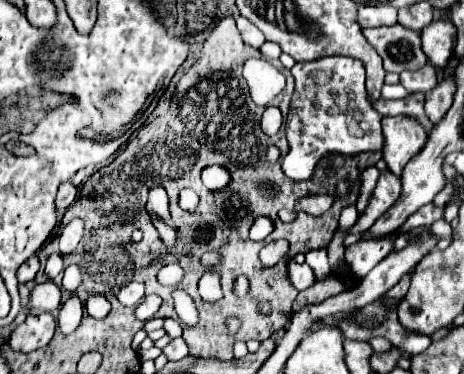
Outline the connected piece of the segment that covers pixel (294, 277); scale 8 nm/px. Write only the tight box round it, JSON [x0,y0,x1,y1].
[288,260,314,290]

